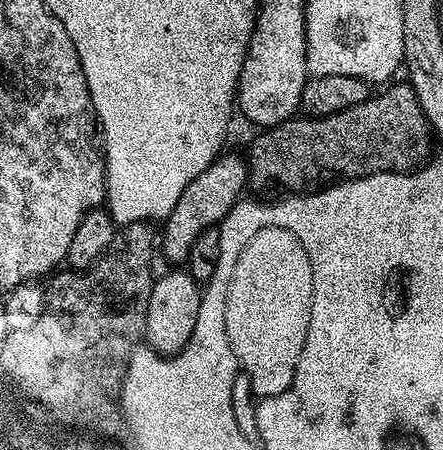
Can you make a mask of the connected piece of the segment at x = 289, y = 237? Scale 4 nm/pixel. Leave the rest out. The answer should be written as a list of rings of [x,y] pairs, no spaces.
[[[277,224],[262,227],[236,255],[235,263],[229,266],[229,276],[226,277],[227,296],[223,311],[228,350],[231,356],[241,362],[241,372],[233,374],[233,412],[253,414],[251,404],[255,398],[261,406],[267,406],[269,400],[281,398],[281,394],[291,388],[295,358],[299,352],[305,354],[309,330],[315,327],[315,308],[311,300],[315,285],[316,274],[313,274],[313,260],[309,256],[307,242],[298,231],[291,231],[290,227]]]

